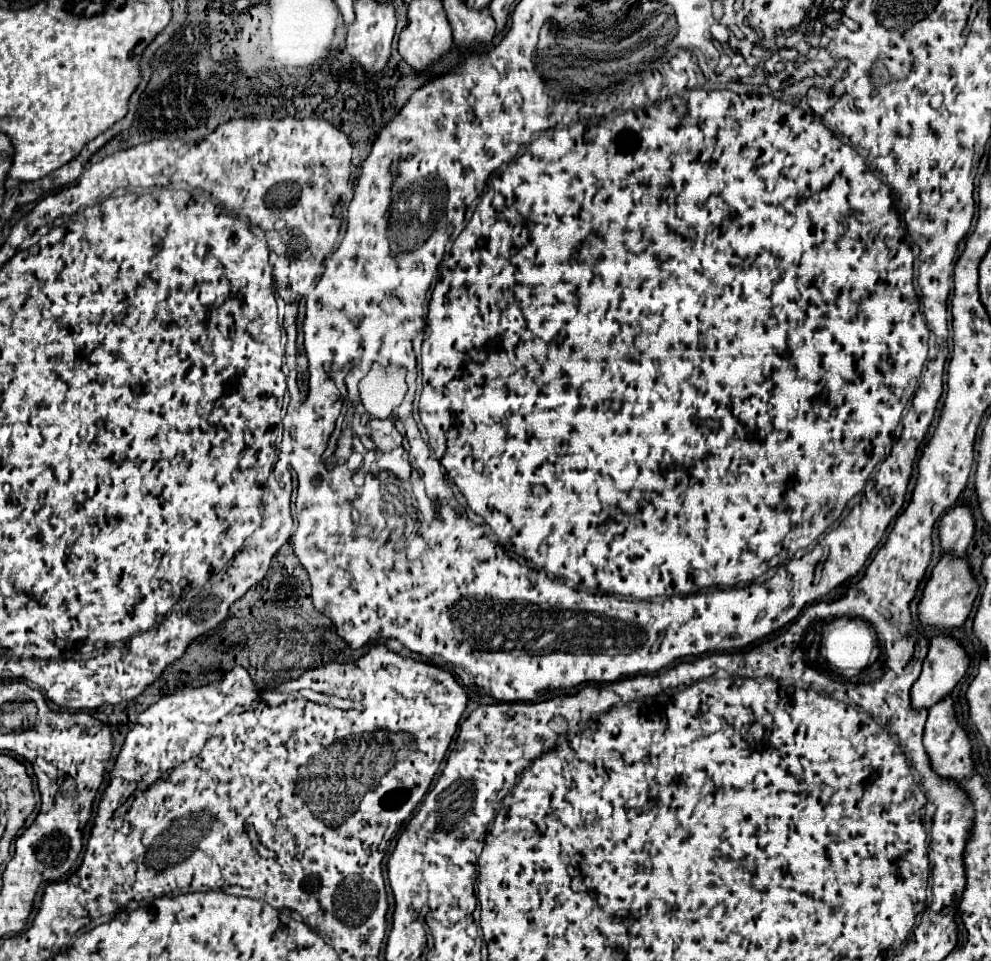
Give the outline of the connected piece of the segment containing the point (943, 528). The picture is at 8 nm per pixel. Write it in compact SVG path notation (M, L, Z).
M958 505L944 515L940 523L940 541L944 553L954 551L956 555L962 555L968 543L972 541L972 535L974 535L974 515L968 505L966 507Z

